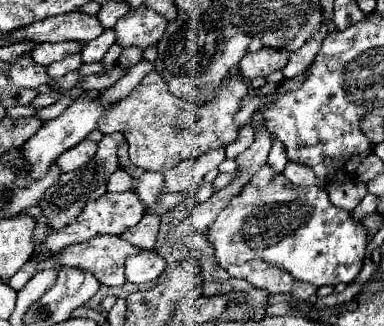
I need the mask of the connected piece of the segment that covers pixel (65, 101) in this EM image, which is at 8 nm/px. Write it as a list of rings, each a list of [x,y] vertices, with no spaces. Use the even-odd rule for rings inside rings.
[[[64,97],[48,107],[39,109],[35,116],[44,122],[54,119],[61,115],[68,108],[68,104],[72,104],[76,98]]]

